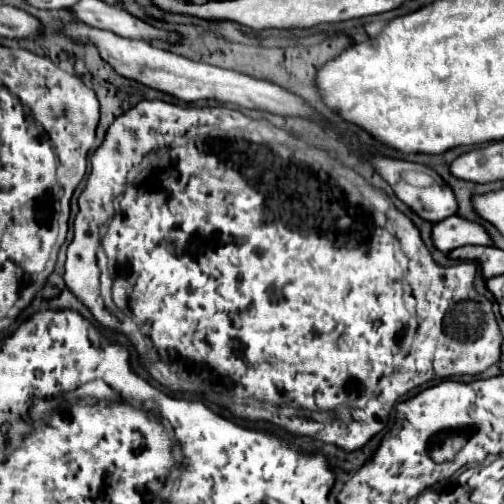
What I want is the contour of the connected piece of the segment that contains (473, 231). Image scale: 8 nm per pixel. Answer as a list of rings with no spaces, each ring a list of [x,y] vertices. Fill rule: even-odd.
[[[451,215],[433,225],[433,243],[437,249],[449,253],[463,245],[493,245],[493,239],[477,221]]]

